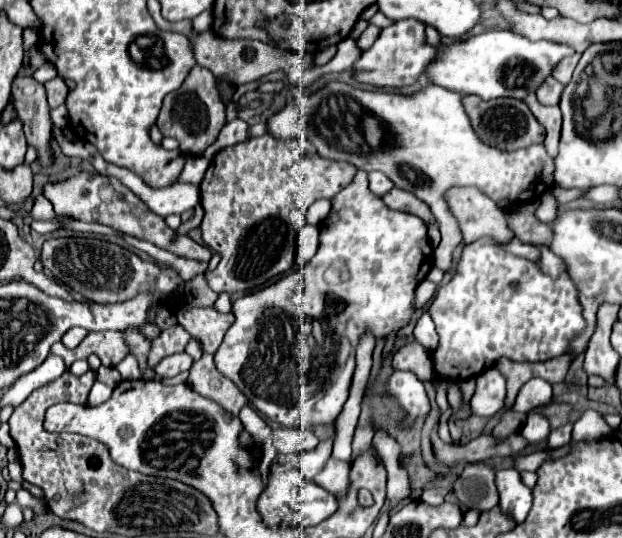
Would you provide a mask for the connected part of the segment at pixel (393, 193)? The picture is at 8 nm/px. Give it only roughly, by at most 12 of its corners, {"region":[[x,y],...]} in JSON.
{"region":[[394,188],[382,198],[392,210],[436,224],[432,212],[412,192]]}

